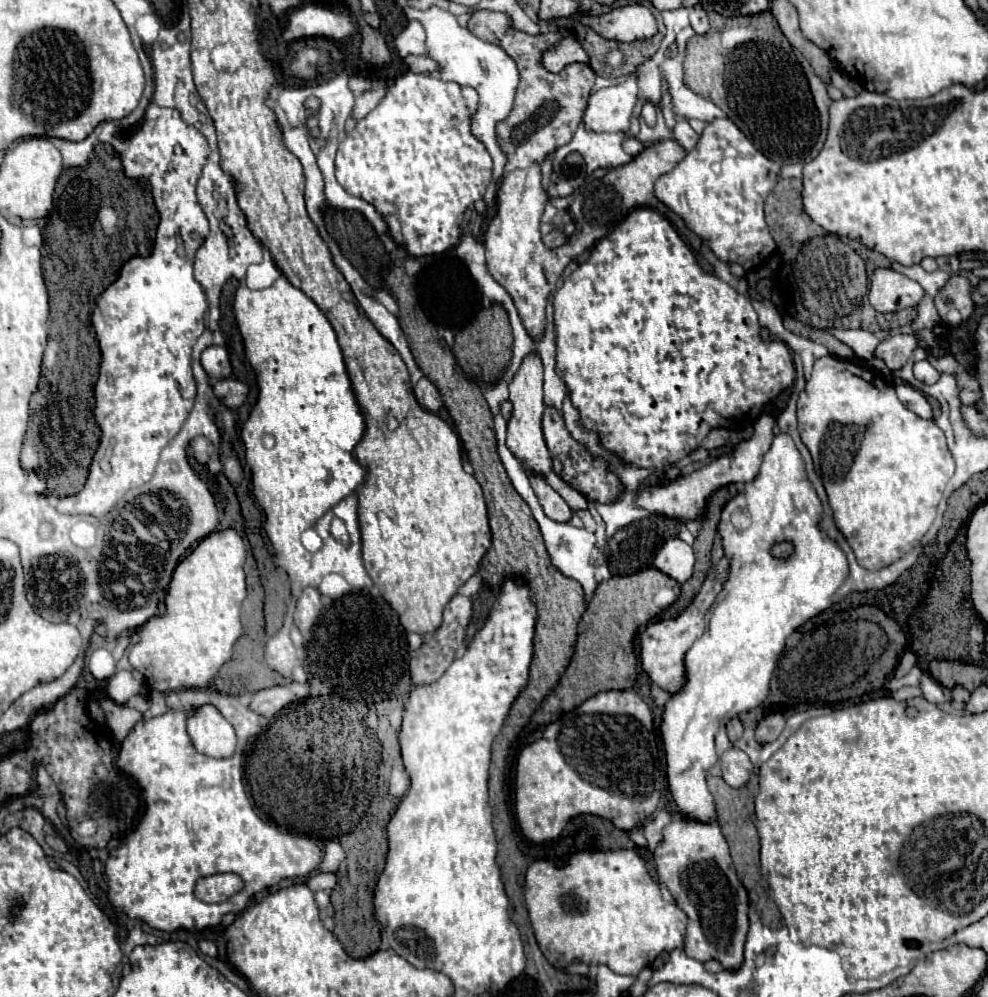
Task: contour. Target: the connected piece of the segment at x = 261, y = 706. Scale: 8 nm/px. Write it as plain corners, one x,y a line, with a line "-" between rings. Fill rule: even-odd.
269,687
269,689
253,693
249,709
263,717
275,717
283,707
295,701
297,701
297,695
289,691
287,687

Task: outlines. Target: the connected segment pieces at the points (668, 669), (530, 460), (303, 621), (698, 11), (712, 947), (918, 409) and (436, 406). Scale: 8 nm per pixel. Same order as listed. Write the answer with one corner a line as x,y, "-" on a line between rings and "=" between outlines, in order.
721,559
719,563
715,563
711,567
711,571
707,573
701,591
693,597
693,601
689,603
689,607
679,613
673,619
663,619
663,621
655,621
651,625
647,625
647,629
641,633
641,667
643,671
651,677
651,681
661,687
663,691
675,695
681,691
681,687
685,685
685,655
689,651
689,647
705,633
705,615
709,611
709,607
713,605
713,599
721,593
721,587
725,585
725,575
729,575
729,559
=
529,353
521,367
517,369
515,377
511,379
509,383
509,401
513,405
513,413
511,413
511,419
509,419
509,431
507,431
507,447
523,461
523,467
527,471
533,471
533,473
541,473
545,475
547,483
567,501
567,505
573,509
573,511
579,511
579,509
587,509
587,499
575,491
571,485
567,485
559,475
553,473
551,469
551,455
545,447
545,439
543,439
543,431
541,431
541,415
545,411
545,403
543,403
543,367
541,367
541,357
537,353
=
307,587
303,591
303,595
299,597
297,601
297,609
295,609
295,625
299,627
299,631
305,635
305,633
311,633
315,621
319,619
319,613
321,613
321,595
317,589
313,587
=
695,7
695,9
691,11
691,27
693,27
693,31
699,33
699,35
707,33
707,29
709,29
709,21
707,21
707,13
705,13
705,9
=
675,813
671,823
663,829
663,835
665,839
657,845
653,859
657,865
657,875
671,891
677,907
683,909
689,917
689,923
685,929
685,945
683,945
685,953
691,959
697,959
701,963
715,959
723,965
723,969
737,971
737,967
741,967
743,963
743,947
745,947
745,937
749,931
749,897
735,873
735,865
731,861
727,841
717,821
703,823
697,819
689,819
683,813
=
899,385
895,391
897,391
897,397
901,399
901,403
905,403
905,407
909,407
909,411
917,413
923,419
931,419
931,405
927,403
925,395
919,389
913,389
911,385
=
423,377
423,379
413,387
413,391
415,391
415,397
417,397
417,401
419,401
419,405
421,405
423,409
427,409
427,411
431,411
431,413
437,413
437,411
443,407
443,399
441,399
437,387
435,387
429,379

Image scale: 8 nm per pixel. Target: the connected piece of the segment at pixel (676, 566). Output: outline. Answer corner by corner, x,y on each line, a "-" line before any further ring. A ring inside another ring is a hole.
669,539
653,559
653,567
675,579
679,585
691,577
693,563
693,549
681,539

